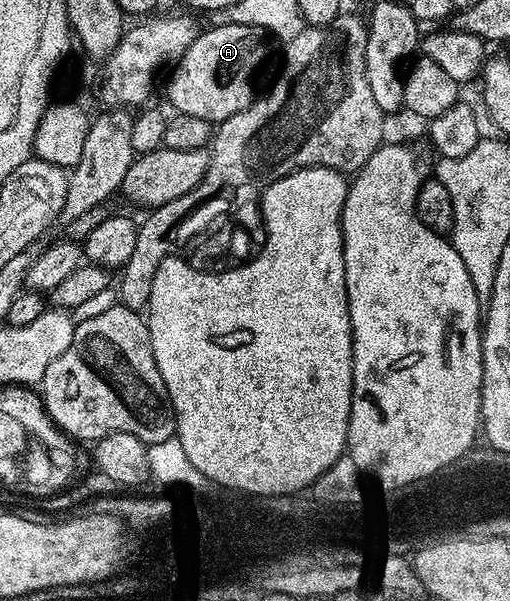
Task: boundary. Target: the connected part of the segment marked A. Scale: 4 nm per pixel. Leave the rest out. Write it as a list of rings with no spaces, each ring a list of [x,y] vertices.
[[[221,22],[220,27],[212,27],[209,31],[201,30],[190,49],[171,68],[172,80],[168,83],[168,99],[172,102],[172,111],[202,117],[202,121],[210,121],[213,125],[225,123],[234,113],[242,113],[257,98],[256,74],[264,63],[265,36],[250,25]]]

